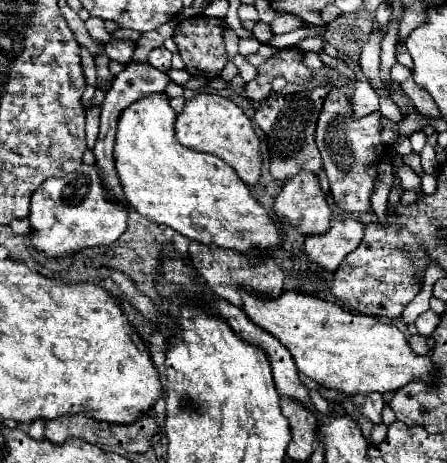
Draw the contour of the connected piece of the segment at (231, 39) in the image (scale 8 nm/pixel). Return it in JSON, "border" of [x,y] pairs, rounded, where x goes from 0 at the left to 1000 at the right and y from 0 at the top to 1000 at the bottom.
{"border":[[[503,58],[503,67],[499,67],[499,89],[503,89],[503,102],[508,102],[508,127],[517,132],[517,127],[535,114],[535,106],[530,106],[535,80],[530,80],[530,71],[526,71],[517,58]]]}

